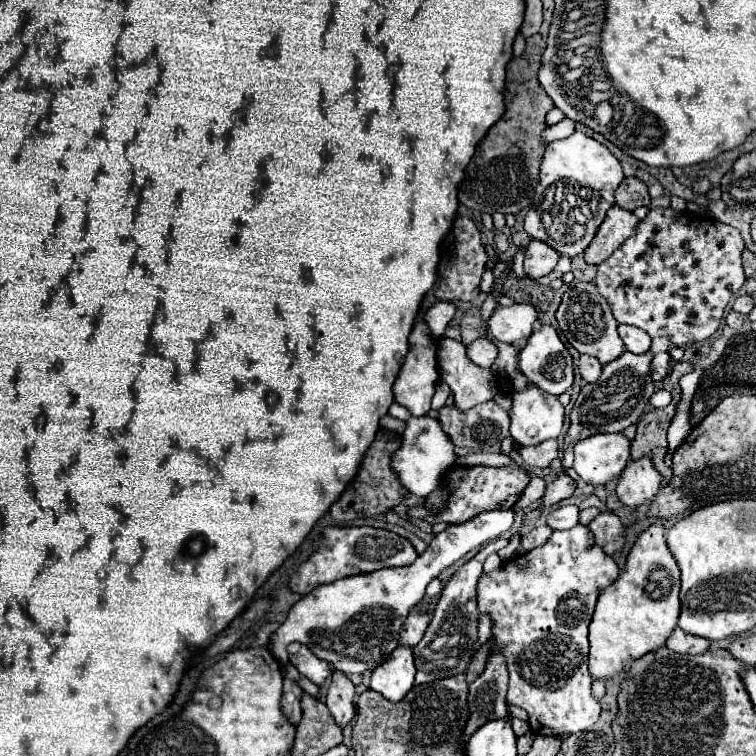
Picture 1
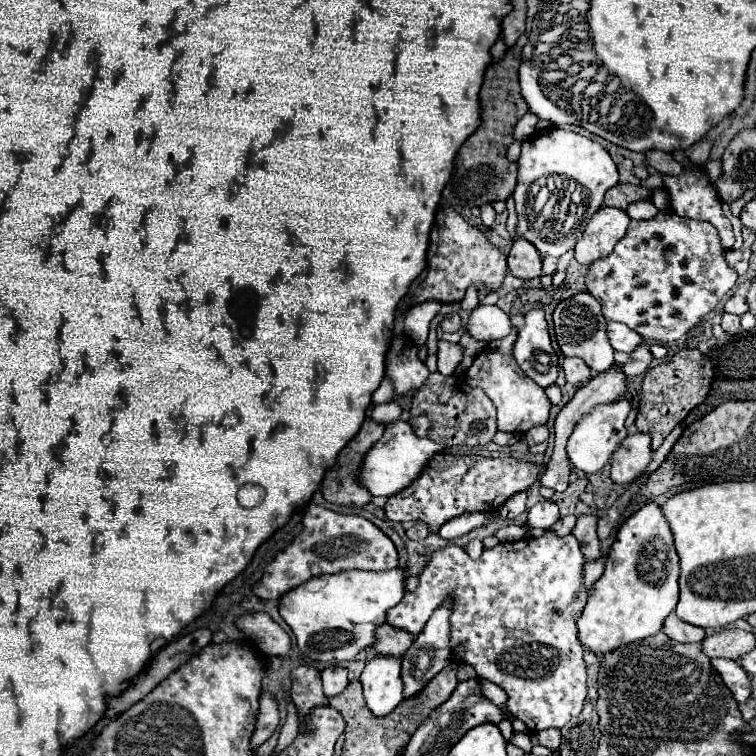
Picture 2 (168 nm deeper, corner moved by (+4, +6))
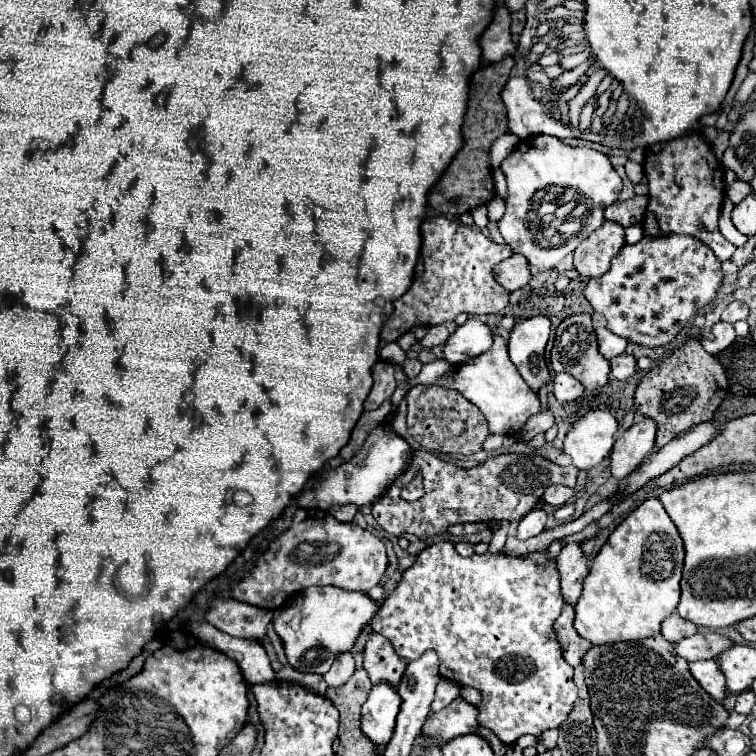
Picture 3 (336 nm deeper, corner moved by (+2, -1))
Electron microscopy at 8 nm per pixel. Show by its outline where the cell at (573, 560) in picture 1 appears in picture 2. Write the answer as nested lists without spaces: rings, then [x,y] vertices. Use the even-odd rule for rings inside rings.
[[[545,531],[541,537],[499,543],[493,549],[485,549],[477,561],[471,559],[465,549],[449,545],[433,553],[421,573],[419,587],[387,611],[387,623],[417,635],[439,603],[453,597],[455,611],[451,615],[451,645],[467,645],[465,663],[469,663],[479,677],[505,689],[509,697],[505,711],[515,719],[521,719],[529,731],[543,731],[549,727],[563,729],[581,713],[587,699],[587,667],[583,661],[583,647],[579,647],[577,641],[577,617],[589,599],[589,591],[583,585],[583,565],[583,551],[571,533],[559,537],[553,531]]]

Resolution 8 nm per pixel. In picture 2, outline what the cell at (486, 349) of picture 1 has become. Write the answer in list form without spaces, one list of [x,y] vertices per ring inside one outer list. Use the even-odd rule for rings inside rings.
[[[439,341],[439,351],[437,351],[437,357],[439,357],[439,363],[437,363],[439,365],[439,373],[441,375],[453,375],[453,371],[457,369],[457,365],[463,361],[463,353],[465,353],[465,349],[459,343]]]

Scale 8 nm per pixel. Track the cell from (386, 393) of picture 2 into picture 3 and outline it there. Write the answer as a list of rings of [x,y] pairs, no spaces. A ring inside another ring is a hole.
[[[377,362],[373,368],[373,388],[365,400],[365,410],[375,410],[379,408],[385,400],[391,398],[393,390],[397,388],[397,382],[395,382],[395,376],[393,376],[393,364],[389,362]]]

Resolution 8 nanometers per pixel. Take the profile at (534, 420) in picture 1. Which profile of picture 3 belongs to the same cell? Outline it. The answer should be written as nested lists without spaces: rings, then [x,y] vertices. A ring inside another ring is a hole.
[[[493,332],[493,344],[485,354],[473,356],[453,368],[453,372],[441,376],[437,386],[459,392],[471,404],[475,404],[489,424],[491,434],[517,434],[521,426],[539,412],[537,394],[525,384],[513,362],[507,354],[507,340],[503,340],[497,332]]]

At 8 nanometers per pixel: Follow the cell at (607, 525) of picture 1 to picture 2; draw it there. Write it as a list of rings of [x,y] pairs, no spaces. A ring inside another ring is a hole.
[[[583,515],[577,519],[575,529],[571,531],[579,539],[587,561],[597,559],[601,555],[601,541],[597,537],[597,523],[599,523],[597,515]]]

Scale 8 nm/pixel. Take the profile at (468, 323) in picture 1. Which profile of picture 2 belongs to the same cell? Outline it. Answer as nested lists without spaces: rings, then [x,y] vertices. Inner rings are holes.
[[[451,313],[451,315],[445,315],[445,317],[443,317],[443,321],[441,321],[441,327],[443,327],[443,331],[449,331],[449,333],[453,333],[453,331],[459,331],[459,329],[463,329],[463,321],[461,321],[459,313]]]

